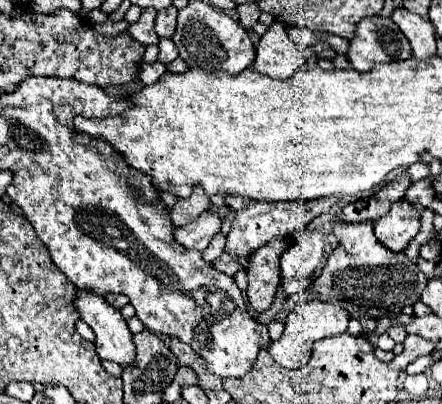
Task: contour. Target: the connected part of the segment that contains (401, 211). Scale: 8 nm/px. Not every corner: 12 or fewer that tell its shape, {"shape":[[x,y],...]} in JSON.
{"shape":[[405,199],[375,221],[375,237],[395,253],[419,233],[419,211]]}

